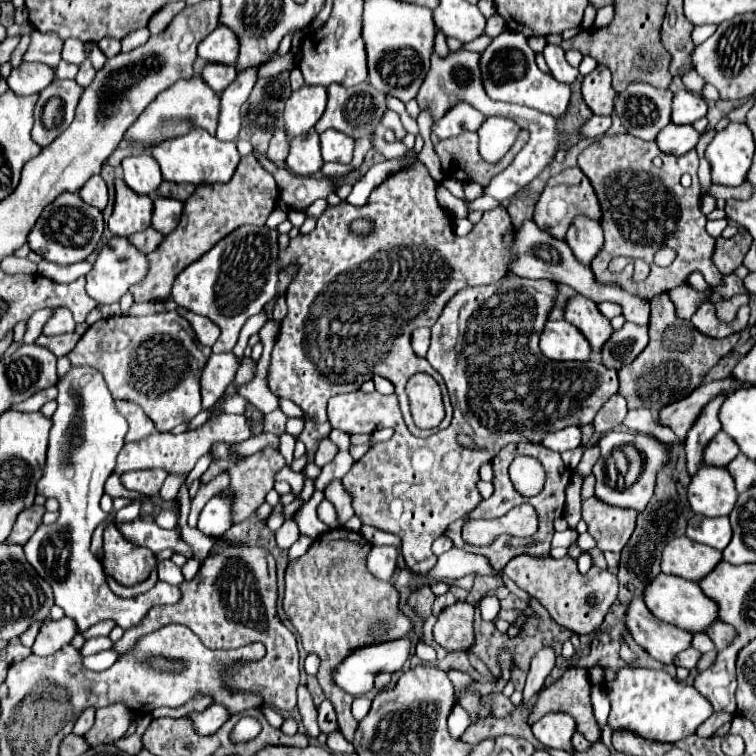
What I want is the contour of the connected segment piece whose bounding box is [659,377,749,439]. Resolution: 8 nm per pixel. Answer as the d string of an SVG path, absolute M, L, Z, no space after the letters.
M723 377L719 381L711 381L711 383L703 383L699 385L691 395L687 395L681 401L675 401L671 405L667 405L665 409L659 411L659 421L673 429L673 433L679 439L687 437L687 429L691 429L691 425L695 425L695 421L699 419L699 413L703 413L703 409L707 407L709 401L713 401L717 395L727 395L731 391L737 391L741 387L747 387L749 383L743 383L735 377Z

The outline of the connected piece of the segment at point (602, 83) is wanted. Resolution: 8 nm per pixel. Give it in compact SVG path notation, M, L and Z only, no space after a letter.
M597 65L595 71L585 75L581 83L581 93L587 107L595 115L611 115L613 113L613 97L615 91L611 89L611 71L603 65Z

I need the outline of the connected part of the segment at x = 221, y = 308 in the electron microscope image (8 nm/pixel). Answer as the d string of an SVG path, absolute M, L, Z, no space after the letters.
M245 225L217 243L199 261L179 273L173 285L173 301L189 311L209 317L219 325L221 335L213 345L213 353L233 351L243 323L259 313L265 303L277 295L277 231L267 227Z

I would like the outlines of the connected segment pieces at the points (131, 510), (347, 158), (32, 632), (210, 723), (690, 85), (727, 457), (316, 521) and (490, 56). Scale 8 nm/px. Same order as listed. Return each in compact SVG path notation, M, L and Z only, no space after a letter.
M133 499L133 503L129 503L129 505L125 505L121 511L117 511L115 521L121 521L121 523L123 523L123 521L135 521L135 519L139 519L141 505L143 505L141 499Z
M335 129L325 131L321 135L321 155L323 161L339 161L339 163L351 163L355 149L355 139L347 137L345 133L337 133Z
M35 621L35 625L31 625L31 629L27 629L27 631L19 637L19 641L21 641L23 645L31 647L31 645L33 645L33 641L35 641L35 637L37 637L37 631L43 627L43 623L45 623L45 621L39 621L39 623Z
M213 705L211 709L207 709L207 713L191 713L191 725L195 725L195 731L199 735L215 733L227 719L229 713L223 705Z
M691 69L691 71L687 71L683 77L683 85L689 89L689 91L695 91L695 93L701 93L701 87L705 85L705 81Z
M719 431L715 435L715 439L705 447L705 463L713 465L713 467L725 467L737 455L739 455L739 447L723 431Z
M315 491L313 497L301 507L299 515L295 517L301 535L307 535L307 537L311 537L311 539L317 539L319 535L323 535L323 531L329 529L329 525L325 525L325 523L317 517L317 513L315 513L315 509L317 509L317 505L323 501L323 497L325 497L323 491Z
M505 29L481 55L481 71L483 71L483 85L491 99L505 101L505 103L519 103L537 111L545 111L553 117L565 113L569 103L569 85L555 81L551 73L543 73L535 63L535 53L527 45L527 37L523 33Z

